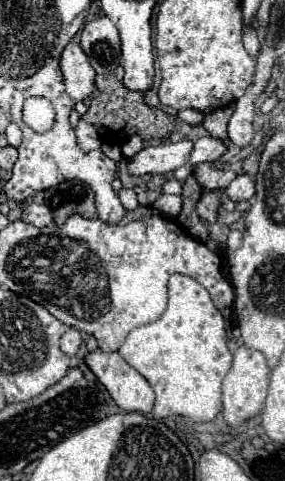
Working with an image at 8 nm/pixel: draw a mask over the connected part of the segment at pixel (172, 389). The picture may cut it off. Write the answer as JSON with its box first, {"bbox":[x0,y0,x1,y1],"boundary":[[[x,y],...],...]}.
{"bbox":[118,273,232,423],"boundary":[[[174,273],[168,281],[168,307],[160,319],[134,329],[118,353],[142,373],[154,393],[156,417],[182,415],[196,423],[212,421],[222,411],[220,385],[232,365],[232,353],[226,347],[226,325],[222,313],[214,307],[210,293],[192,277]]]}

